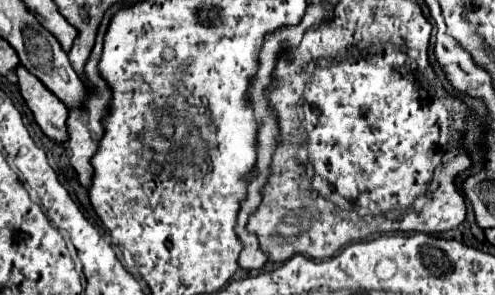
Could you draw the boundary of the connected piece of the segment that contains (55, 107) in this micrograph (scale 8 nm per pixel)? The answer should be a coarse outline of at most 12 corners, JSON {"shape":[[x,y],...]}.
{"shape":[[17,67],[19,91],[35,123],[55,143],[67,141],[67,107]]}

